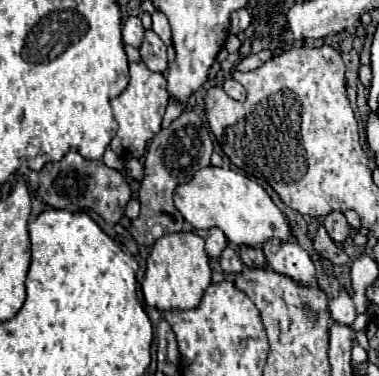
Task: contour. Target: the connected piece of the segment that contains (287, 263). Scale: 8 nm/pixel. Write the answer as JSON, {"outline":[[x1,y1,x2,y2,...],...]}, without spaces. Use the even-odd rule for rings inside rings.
{"outline":[[269,240,263,246,267,264,283,274,295,280,301,286,311,286,315,284,315,266,309,258,309,254,295,242,279,242,279,240]]}

